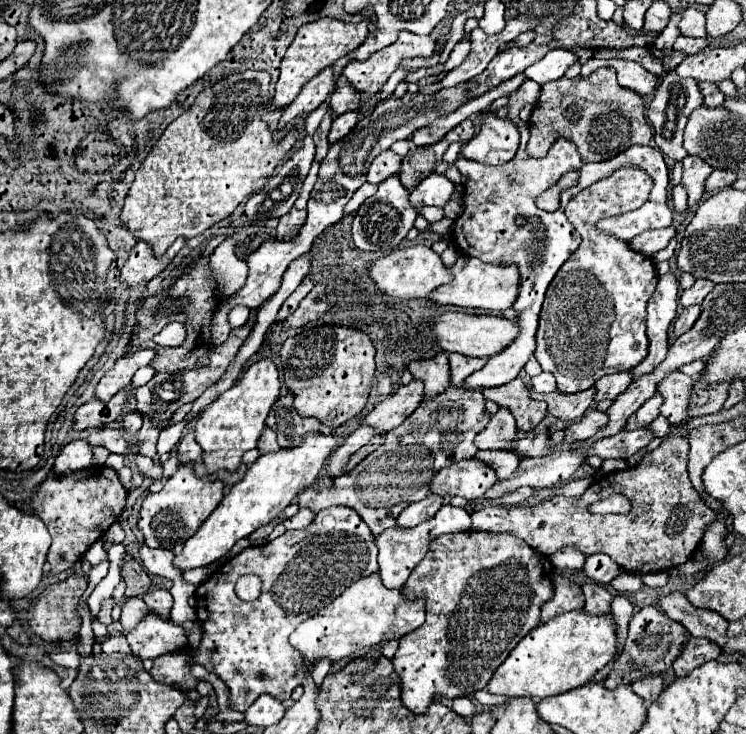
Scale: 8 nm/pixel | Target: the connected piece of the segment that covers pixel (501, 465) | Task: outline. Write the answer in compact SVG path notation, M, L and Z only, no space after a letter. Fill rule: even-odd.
M478 451L474 459L492 467L498 479L510 477L518 469L518 463L520 463L520 457L512 451Z

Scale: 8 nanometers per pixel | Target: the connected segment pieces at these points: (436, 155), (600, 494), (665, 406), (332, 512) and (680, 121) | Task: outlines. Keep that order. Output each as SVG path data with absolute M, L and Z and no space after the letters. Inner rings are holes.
M442 139L430 147L416 147L412 149L400 167L400 181L408 191L414 191L414 187L434 173L436 165L442 161L444 151L448 149L448 141Z
M668 435L660 447L626 471L616 471L596 479L582 497L552 497L534 507L518 505L484 505L472 513L472 531L508 531L520 535L532 549L542 555L552 555L566 545L574 545L584 555L606 553L622 569L632 573L668 571L692 559L702 543L706 525L716 517L716 511L706 507L692 487L686 471L688 439ZM620 493L630 499L632 511L626 515L594 515L588 507L600 499Z
M674 371L672 375L664 377L658 385L656 391L662 395L662 405L660 405L660 413L672 423L678 425L682 421L688 419L686 411L688 411L688 403L694 395L694 381L688 375L682 375L680 371Z
M348 507L324 509L308 527L286 531L266 545L244 549L194 593L202 639L192 651L192 663L204 665L226 683L230 689L228 703L236 711L244 713L264 693L278 701L290 699L292 691L304 681L304 675L296 667L304 659L288 643L290 633L346 587L376 573L376 557L374 535L370 535L366 523ZM246 573L262 579L262 593L252 603L240 601L234 593L236 581Z
M670 69L662 77L662 81L660 81L658 89L654 91L652 101L648 105L648 119L650 119L652 127L654 127L654 141L656 141L658 149L664 155L668 155L670 159L682 161L688 155L686 149L682 147L682 133L684 133L684 125L686 125L690 113L700 105L702 105L702 93L700 93L698 83L694 79L678 77L674 69Z

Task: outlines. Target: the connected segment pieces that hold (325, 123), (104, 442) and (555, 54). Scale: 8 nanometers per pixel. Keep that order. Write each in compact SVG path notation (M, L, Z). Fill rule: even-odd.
M330 111L326 113L326 117L322 119L322 123L320 123L320 127L316 129L316 133L314 133L314 145L316 145L316 161L322 161L324 157L326 157L326 151L328 151L328 147L330 147L330 143L328 143L328 129L330 129L330 125L332 125L332 115L330 115Z
M104 427L102 431L98 433L92 433L88 439L86 439L92 447L100 445L100 447L106 447L110 453L128 453L128 441L126 441L126 433L122 429L110 429L110 427Z
M554 49L554 51L548 51L538 63L530 65L524 73L526 73L528 79L536 81L538 85L544 85L548 81L560 79L566 73L568 65L574 63L574 61L578 61L578 57L572 51L568 51L568 49Z

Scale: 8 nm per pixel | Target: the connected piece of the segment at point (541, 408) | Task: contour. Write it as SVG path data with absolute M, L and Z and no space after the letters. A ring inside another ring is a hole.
M520 377L512 379L508 385L484 389L482 395L488 401L494 401L498 407L508 409L516 419L518 431L528 433L536 429L538 423L546 417L546 403L530 399L530 391Z

